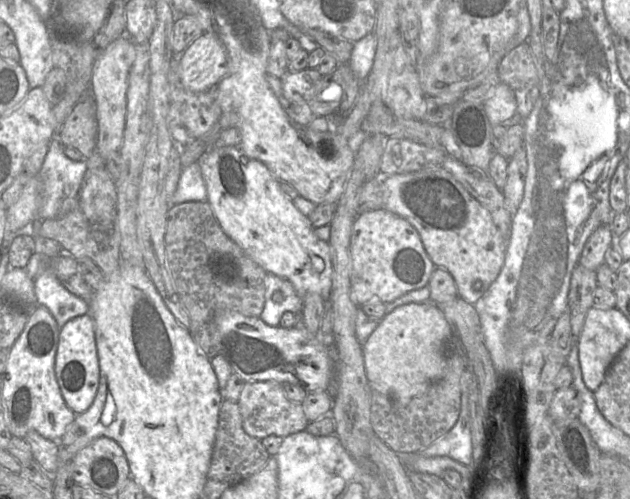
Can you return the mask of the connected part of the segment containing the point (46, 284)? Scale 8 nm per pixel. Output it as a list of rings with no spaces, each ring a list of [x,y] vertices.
[[[45,270],[34,279],[36,305],[46,307],[59,328],[69,320],[89,313],[89,304],[70,293],[57,280],[52,270]]]

